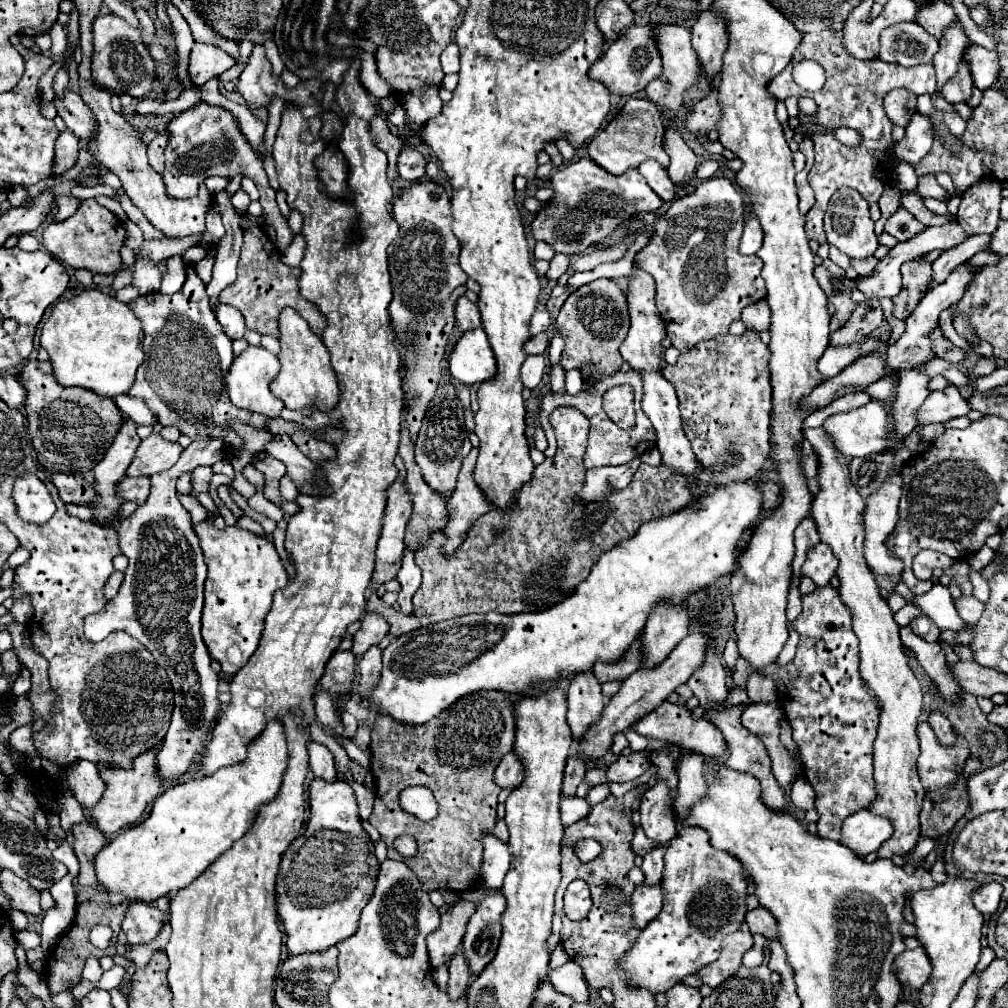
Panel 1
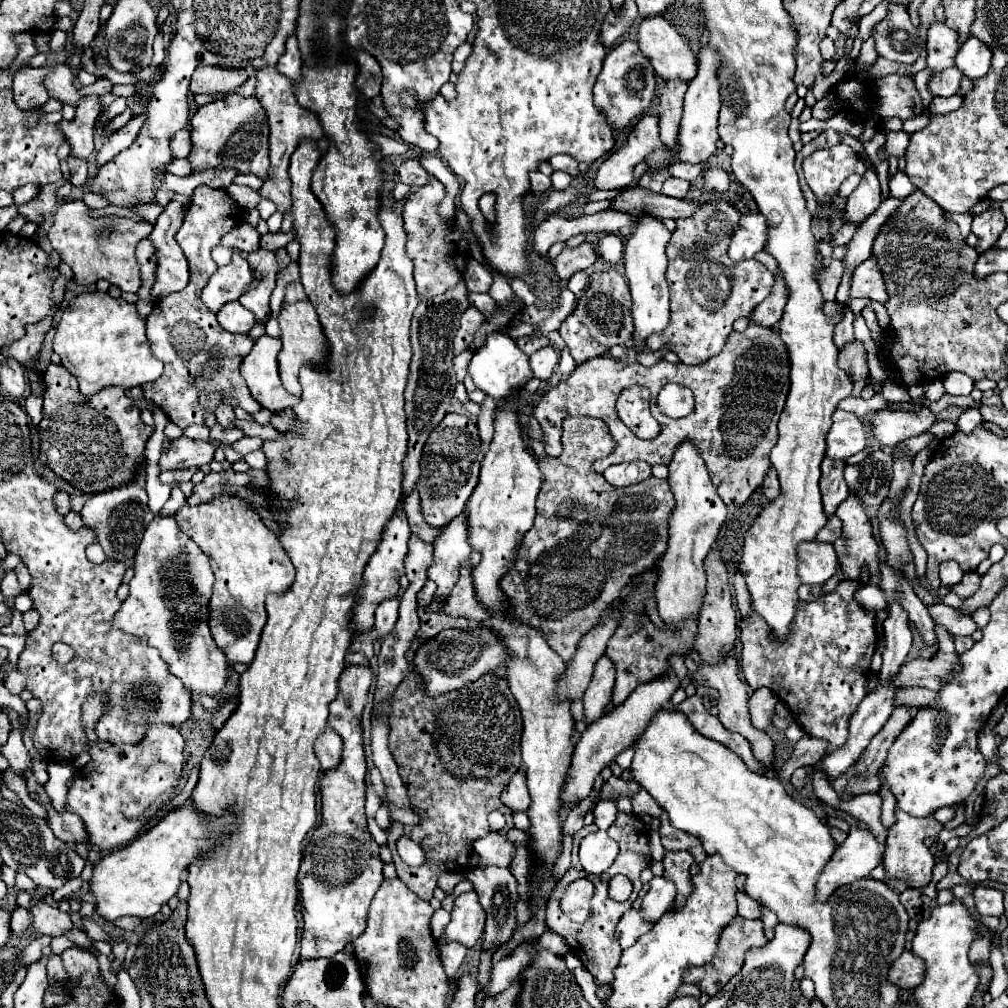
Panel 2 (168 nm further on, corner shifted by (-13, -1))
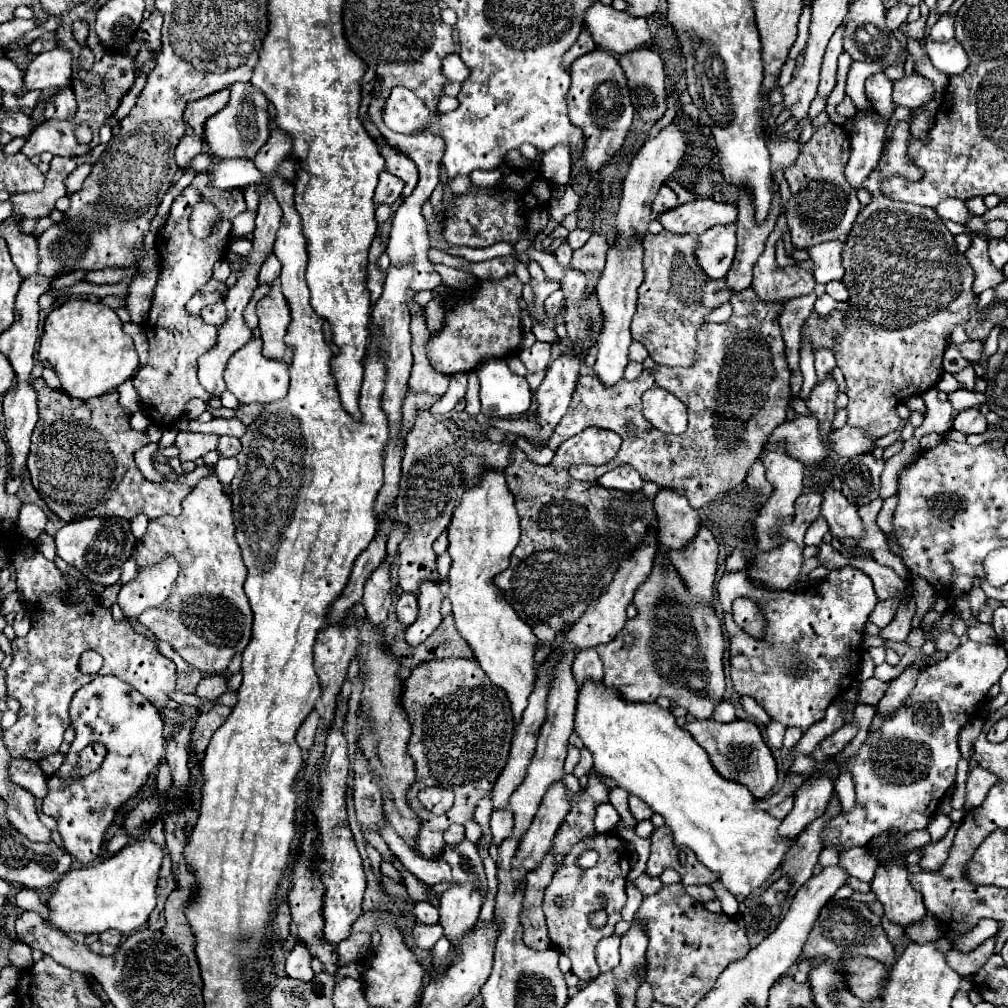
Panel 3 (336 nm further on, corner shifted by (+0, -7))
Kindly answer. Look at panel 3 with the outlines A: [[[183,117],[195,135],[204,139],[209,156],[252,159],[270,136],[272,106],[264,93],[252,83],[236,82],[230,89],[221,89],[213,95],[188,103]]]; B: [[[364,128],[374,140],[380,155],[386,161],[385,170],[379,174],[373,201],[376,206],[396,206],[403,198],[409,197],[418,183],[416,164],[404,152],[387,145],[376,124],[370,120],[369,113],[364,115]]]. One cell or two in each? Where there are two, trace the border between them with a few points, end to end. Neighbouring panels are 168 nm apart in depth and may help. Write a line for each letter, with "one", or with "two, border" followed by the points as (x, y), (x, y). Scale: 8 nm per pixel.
A: two, border (230, 89), (229, 98), (225, 105), (204, 123), (204, 138)
B: two, border (385, 171), (394, 174), (403, 182), (400, 193), (402, 198)

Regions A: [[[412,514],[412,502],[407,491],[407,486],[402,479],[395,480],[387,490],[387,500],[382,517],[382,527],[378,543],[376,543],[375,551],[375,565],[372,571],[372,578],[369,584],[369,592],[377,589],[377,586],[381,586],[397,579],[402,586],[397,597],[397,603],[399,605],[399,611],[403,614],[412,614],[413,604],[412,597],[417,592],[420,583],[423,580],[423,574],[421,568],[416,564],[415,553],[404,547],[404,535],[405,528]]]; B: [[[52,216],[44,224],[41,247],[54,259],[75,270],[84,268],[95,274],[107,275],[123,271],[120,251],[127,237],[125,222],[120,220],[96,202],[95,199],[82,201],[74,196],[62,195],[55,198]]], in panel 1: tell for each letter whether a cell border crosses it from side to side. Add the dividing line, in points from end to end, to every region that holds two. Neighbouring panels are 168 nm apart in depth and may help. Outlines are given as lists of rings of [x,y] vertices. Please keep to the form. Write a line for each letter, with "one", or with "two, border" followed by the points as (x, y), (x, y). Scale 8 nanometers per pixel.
A: two, border (405, 549), (402, 552), (401, 563), (396, 574), (397, 578)
B: two, border (83, 201), (68, 217), (61, 220), (51, 218)

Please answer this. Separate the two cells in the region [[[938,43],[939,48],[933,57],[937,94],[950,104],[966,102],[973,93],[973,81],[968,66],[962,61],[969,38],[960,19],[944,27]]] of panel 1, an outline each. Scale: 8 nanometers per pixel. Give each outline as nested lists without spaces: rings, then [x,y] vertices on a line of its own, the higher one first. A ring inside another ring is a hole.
[[[960,19],[944,27],[938,43],[939,48],[933,57],[933,64],[937,78],[937,94],[940,95],[941,86],[948,82],[949,78],[953,78],[958,66],[963,63],[962,54],[969,44],[969,38]]]
[[[965,63],[958,66],[958,71],[949,78],[948,82],[943,84],[940,89],[940,95],[950,104],[957,102],[966,102],[970,99],[973,88],[972,76],[969,74],[969,68]]]

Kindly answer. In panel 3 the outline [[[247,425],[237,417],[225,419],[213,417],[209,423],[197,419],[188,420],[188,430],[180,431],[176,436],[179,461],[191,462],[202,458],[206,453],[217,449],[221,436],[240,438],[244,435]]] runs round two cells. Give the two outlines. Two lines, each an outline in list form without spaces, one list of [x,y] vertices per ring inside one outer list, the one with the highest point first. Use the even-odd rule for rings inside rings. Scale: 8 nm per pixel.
[[[213,417],[209,423],[200,422],[197,419],[188,420],[188,430],[200,433],[215,433],[220,436],[240,438],[244,435],[247,425],[237,417],[225,419]]]
[[[180,431],[175,442],[180,451],[179,461],[191,462],[202,458],[209,451],[217,449],[220,437],[215,433]]]

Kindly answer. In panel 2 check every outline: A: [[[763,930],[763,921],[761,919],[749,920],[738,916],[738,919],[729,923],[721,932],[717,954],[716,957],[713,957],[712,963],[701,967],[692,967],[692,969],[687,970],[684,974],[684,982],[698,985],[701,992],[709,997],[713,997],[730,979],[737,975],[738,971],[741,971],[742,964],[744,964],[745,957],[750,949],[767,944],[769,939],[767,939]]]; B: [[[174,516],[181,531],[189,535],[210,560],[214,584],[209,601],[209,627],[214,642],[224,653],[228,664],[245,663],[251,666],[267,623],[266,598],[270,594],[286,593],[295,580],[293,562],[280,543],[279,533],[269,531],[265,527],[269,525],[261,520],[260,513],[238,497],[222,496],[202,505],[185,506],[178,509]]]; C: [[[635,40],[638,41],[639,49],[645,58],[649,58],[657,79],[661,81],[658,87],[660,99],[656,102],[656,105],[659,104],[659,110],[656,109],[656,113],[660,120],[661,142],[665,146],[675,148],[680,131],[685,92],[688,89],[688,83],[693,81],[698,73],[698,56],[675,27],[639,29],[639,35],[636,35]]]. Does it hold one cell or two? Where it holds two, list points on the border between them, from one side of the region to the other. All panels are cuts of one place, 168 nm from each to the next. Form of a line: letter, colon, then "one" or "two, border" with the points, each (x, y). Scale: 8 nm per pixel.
A: one
B: one
C: two, border (661, 82), (678, 78), (687, 84)

